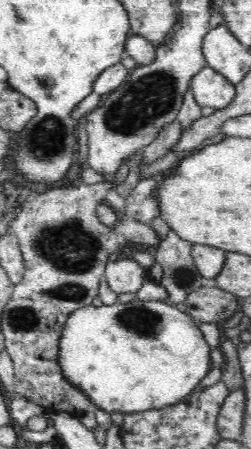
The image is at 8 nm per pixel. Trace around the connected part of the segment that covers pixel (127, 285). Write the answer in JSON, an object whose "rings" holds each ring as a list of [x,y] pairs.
{"rings":[[[129,258],[108,259],[103,276],[116,294],[128,294],[128,292],[134,294],[149,279],[148,269]]]}

